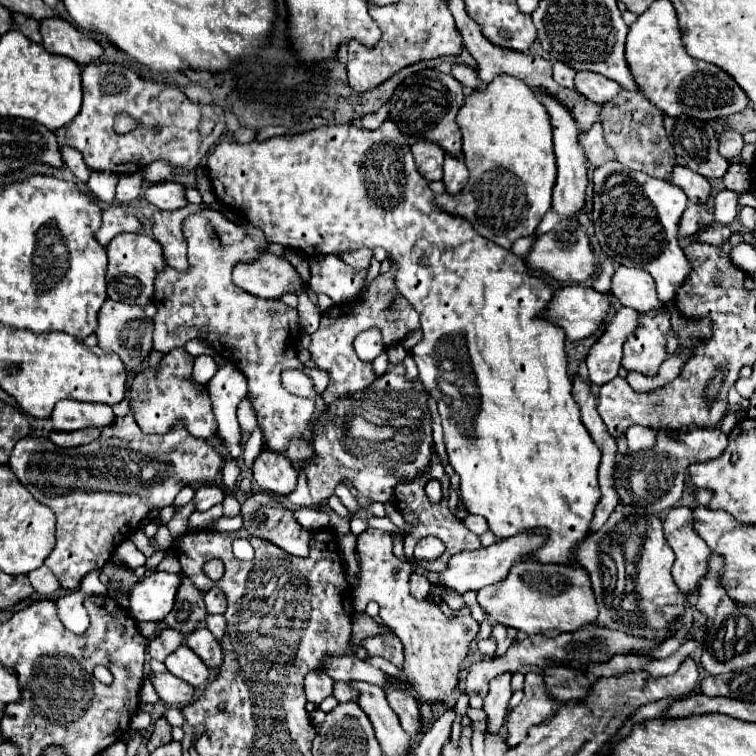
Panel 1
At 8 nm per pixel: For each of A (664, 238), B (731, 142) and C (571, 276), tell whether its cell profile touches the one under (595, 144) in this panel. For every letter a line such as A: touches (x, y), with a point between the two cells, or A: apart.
A: touches (605, 162)
B: apart
C: apart

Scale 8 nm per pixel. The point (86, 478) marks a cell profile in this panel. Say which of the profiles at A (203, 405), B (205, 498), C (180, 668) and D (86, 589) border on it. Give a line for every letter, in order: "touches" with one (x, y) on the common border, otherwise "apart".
A: touches (167, 430)
B: touches (206, 484)
C: apart
D: touches (84, 577)

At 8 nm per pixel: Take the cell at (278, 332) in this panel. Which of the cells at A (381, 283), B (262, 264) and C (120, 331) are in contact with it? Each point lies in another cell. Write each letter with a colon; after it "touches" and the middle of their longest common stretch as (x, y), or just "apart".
A: touches (329, 376)
B: touches (241, 286)
C: touches (152, 333)

